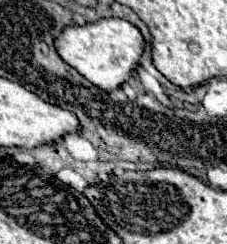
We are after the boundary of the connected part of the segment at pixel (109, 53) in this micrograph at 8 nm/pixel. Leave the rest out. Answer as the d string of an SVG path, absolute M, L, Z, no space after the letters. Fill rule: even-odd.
M100 19L96 23L86 25L70 25L56 37L56 49L60 57L72 65L82 77L104 91L114 91L122 87L130 75L136 71L140 57L146 49L146 41L142 33L124 19Z

